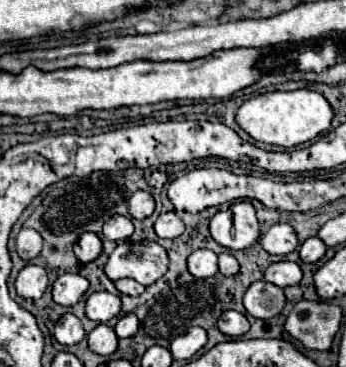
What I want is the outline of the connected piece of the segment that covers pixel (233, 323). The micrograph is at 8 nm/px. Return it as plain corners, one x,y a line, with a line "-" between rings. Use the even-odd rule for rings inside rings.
225,311
219,321
217,327
221,333
229,335
229,337
243,337
249,331
249,321
243,313
239,311

